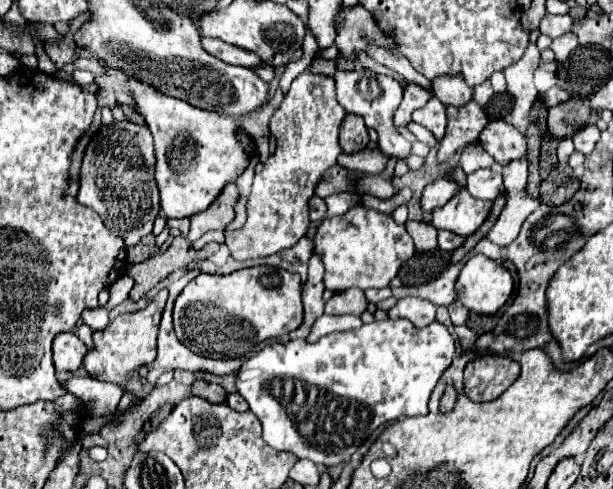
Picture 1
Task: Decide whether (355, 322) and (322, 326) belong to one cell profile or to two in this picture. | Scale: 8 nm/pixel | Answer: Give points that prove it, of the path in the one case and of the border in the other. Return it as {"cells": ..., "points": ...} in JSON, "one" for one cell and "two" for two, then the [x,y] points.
{"cells":"one","points":[[339,325]]}

